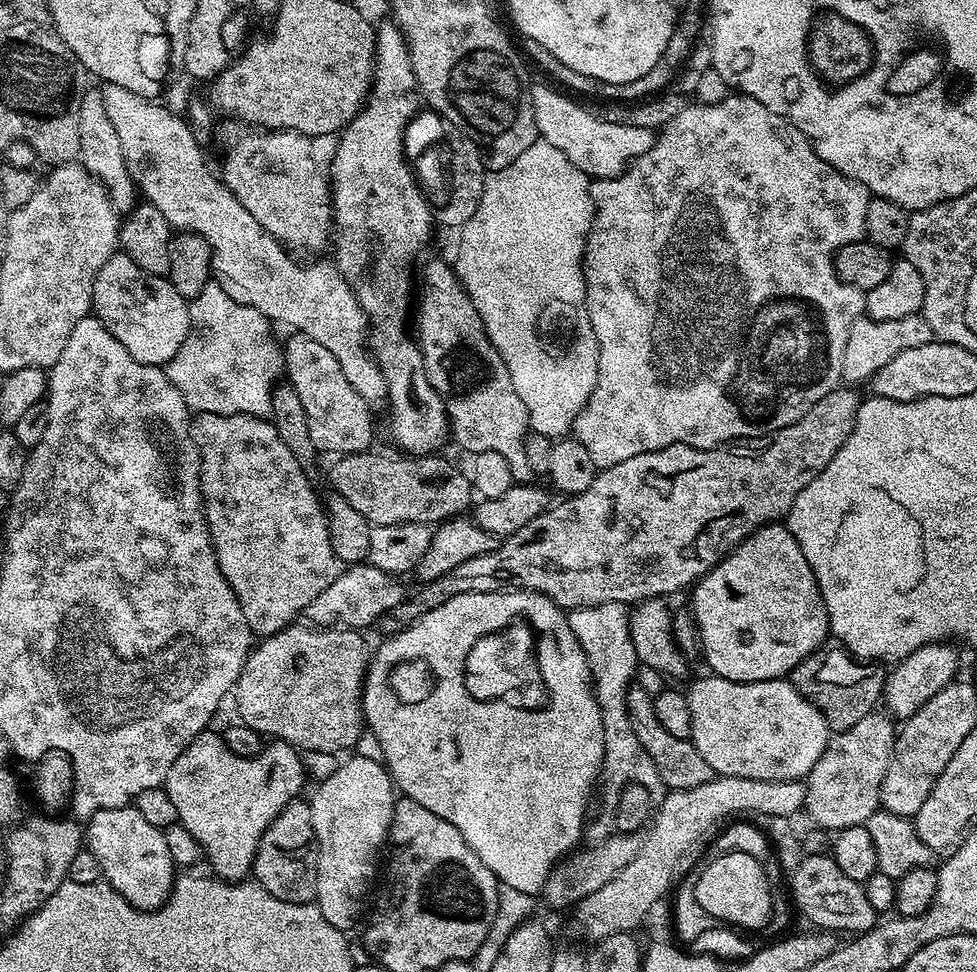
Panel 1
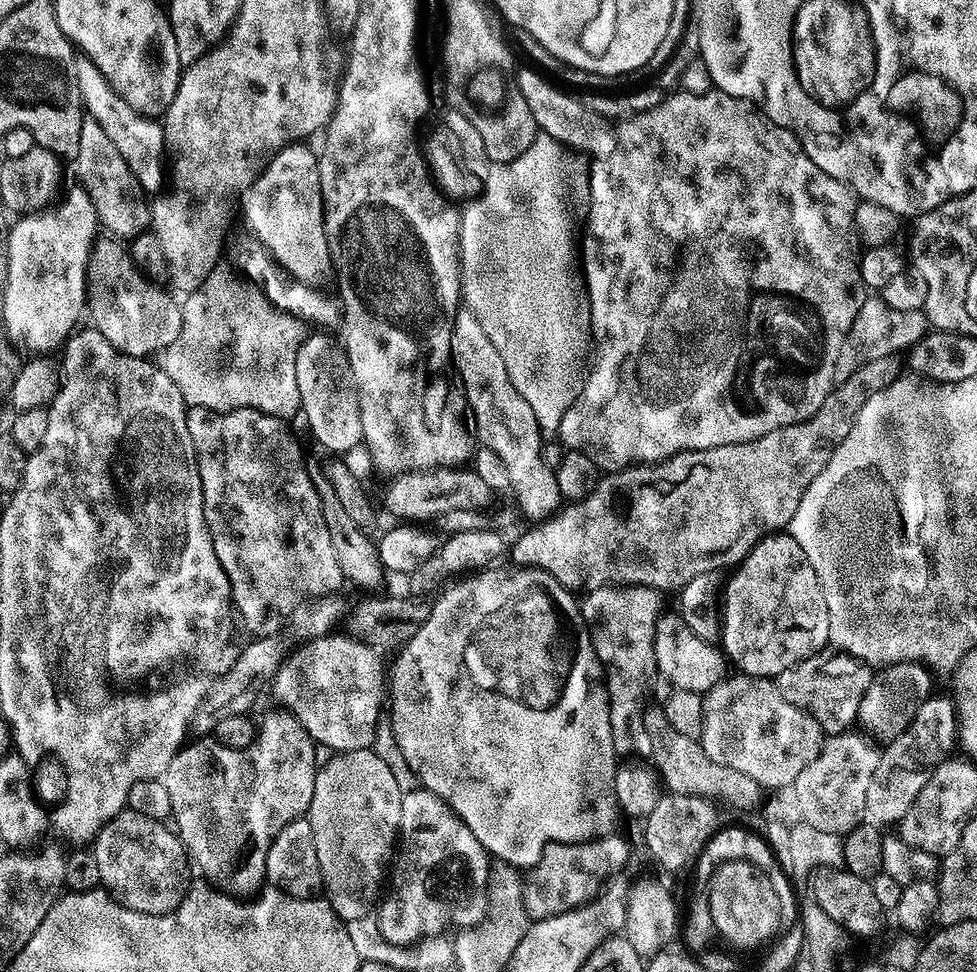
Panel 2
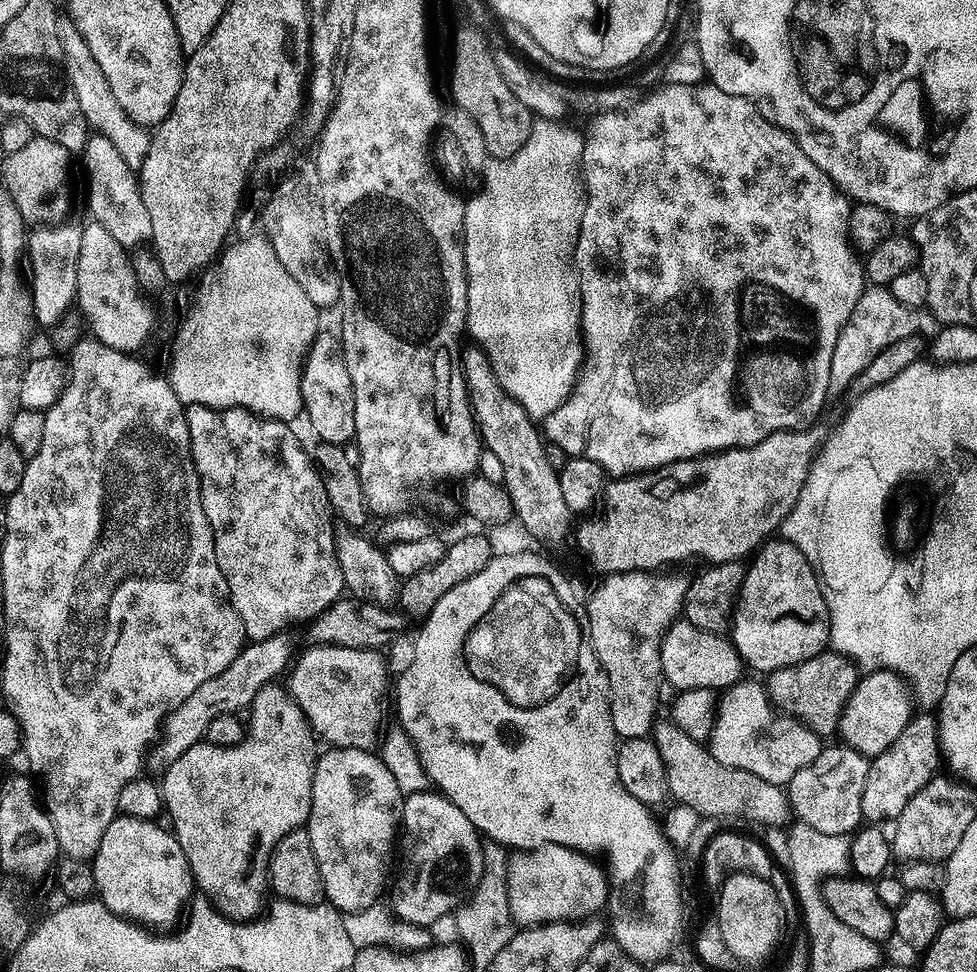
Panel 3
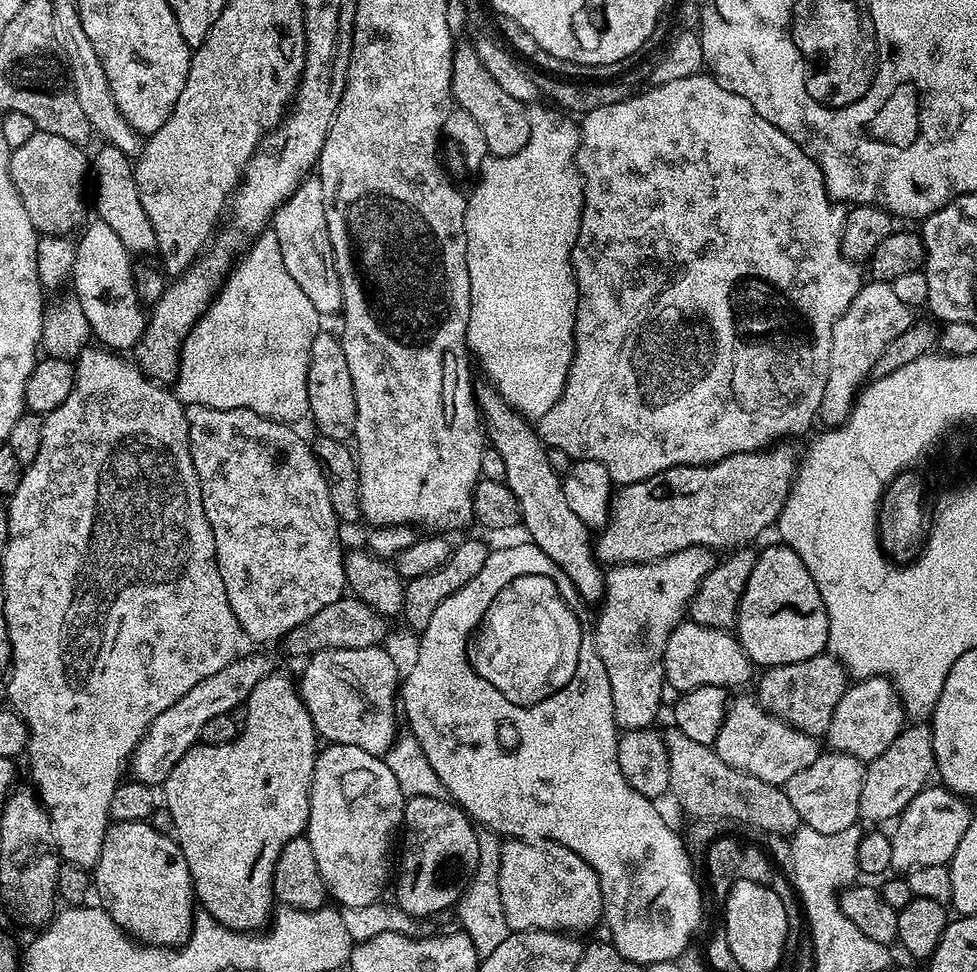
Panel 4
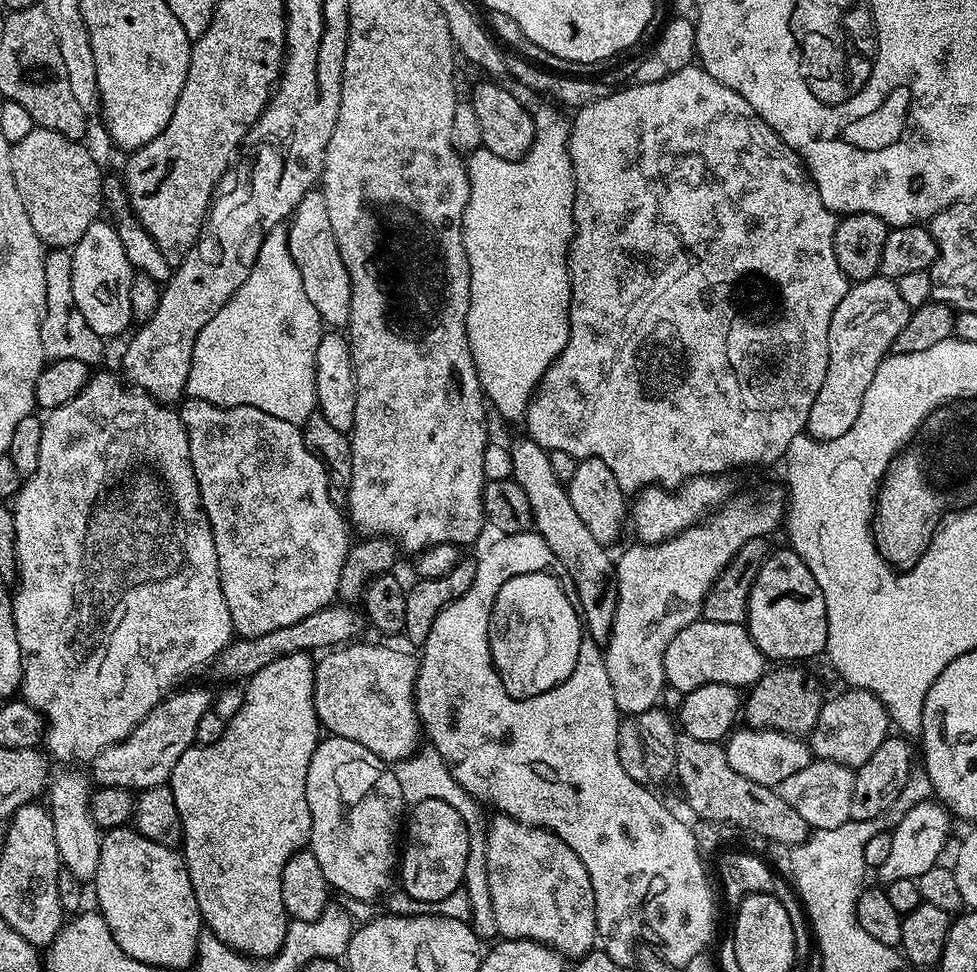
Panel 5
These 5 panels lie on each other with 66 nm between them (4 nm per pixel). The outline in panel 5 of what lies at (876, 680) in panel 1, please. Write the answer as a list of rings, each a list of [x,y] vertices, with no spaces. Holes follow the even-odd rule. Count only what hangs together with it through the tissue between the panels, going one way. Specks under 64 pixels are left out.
[[[776,666],[765,671],[757,684],[751,685],[746,696],[743,719],[748,719],[747,727],[752,730],[771,730],[797,738],[811,737],[814,725],[824,701],[817,682],[803,672],[800,666]]]

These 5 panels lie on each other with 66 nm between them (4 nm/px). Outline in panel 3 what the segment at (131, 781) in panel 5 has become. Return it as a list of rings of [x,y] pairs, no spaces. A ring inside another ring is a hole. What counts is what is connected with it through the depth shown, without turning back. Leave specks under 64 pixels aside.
[[[283,631],[265,640],[249,643],[238,654],[238,658],[234,658],[234,662],[230,662],[226,670],[222,670],[222,674],[210,678],[210,682],[202,682],[202,686],[198,686],[198,690],[194,690],[194,694],[190,694],[186,702],[182,702],[182,706],[168,715],[166,729],[168,728],[169,761],[177,760],[183,752],[190,750],[190,746],[201,743],[207,726],[218,715],[243,713],[243,708],[245,711],[251,705],[258,690],[262,690],[264,684],[273,683],[277,679],[276,675],[284,667],[284,671],[289,667],[294,651],[292,652],[288,635],[287,631]]]

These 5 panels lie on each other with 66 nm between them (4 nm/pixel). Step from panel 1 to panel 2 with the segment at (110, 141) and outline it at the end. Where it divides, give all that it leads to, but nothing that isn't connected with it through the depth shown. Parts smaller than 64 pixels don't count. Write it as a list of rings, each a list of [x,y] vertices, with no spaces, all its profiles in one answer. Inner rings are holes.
[[[91,118],[82,122],[82,138],[78,138],[78,154],[74,157],[76,172],[80,175],[79,187],[90,194],[99,225],[105,233],[116,238],[131,238],[140,232],[149,231],[152,209],[149,201],[143,200],[145,189],[140,187],[138,178],[126,166],[126,158],[110,142],[110,137]],[[125,236],[125,237],[124,237]]]

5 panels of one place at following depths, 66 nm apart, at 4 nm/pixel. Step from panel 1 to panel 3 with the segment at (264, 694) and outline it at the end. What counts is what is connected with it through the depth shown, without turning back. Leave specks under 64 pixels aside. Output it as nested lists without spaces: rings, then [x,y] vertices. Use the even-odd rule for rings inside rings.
[[[321,644],[319,646],[308,646],[308,649],[306,649],[300,657],[299,656],[300,653],[295,657],[294,663],[291,665],[290,673],[292,672],[292,677],[286,681],[286,687],[288,691],[292,693],[292,698],[296,701],[297,706],[304,711],[304,716],[307,718],[309,724],[311,724],[313,733],[315,733],[315,735],[319,737],[323,743],[325,740],[325,745],[334,748],[363,748],[365,750],[375,749],[378,744],[378,737],[382,732],[382,724],[380,728],[380,699],[383,698],[384,687],[388,684],[388,672],[384,669],[383,658],[380,657],[383,655],[381,655],[379,651],[371,648],[339,648],[333,644]]]

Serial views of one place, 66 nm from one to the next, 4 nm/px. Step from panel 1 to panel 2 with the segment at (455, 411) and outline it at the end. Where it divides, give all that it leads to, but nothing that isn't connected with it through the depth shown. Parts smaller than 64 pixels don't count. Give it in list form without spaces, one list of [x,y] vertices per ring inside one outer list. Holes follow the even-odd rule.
[[[467,310],[457,311],[452,320],[452,355],[451,363],[456,364],[456,372],[460,375],[460,384],[464,387],[463,399],[467,411],[472,411],[470,424],[474,436],[483,447],[494,450],[498,458],[502,458],[506,466],[506,475],[510,477],[511,495],[516,495],[515,507],[528,522],[539,522],[560,511],[562,497],[558,490],[556,473],[542,458],[542,429],[534,418],[534,410],[514,390],[502,366],[502,358],[482,330],[476,315]]]

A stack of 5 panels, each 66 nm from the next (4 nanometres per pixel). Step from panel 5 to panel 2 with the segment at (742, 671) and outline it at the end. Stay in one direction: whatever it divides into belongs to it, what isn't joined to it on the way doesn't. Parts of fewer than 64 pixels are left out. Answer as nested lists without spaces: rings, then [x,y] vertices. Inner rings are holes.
[[[664,614],[657,620],[654,647],[655,671],[669,679],[675,689],[703,694],[710,691],[714,685],[721,684],[729,675],[730,664],[724,652],[713,641],[703,640],[701,636],[694,634],[694,630],[686,627],[679,615]]]

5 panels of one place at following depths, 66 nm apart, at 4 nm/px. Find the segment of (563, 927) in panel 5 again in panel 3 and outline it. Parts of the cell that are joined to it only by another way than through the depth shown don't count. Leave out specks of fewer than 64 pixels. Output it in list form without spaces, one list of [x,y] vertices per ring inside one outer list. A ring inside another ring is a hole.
[[[536,844],[531,850],[517,851],[508,861],[508,901],[517,925],[543,926],[595,917],[599,913],[596,911],[608,900],[610,880],[605,869],[603,872],[592,860],[595,859],[591,855],[557,844]]]

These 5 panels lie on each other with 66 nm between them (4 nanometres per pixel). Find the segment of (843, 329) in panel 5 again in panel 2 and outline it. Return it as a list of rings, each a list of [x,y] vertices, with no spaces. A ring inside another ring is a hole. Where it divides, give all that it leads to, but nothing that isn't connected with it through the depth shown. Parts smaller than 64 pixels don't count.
[[[877,298],[877,300],[865,299],[846,334],[842,350],[838,354],[837,381],[849,378],[858,370],[860,365],[868,360],[899,353],[899,348],[904,348],[903,350],[911,349],[912,345],[918,343],[923,336],[927,336],[929,331],[928,318],[923,311],[898,310],[883,298]]]

